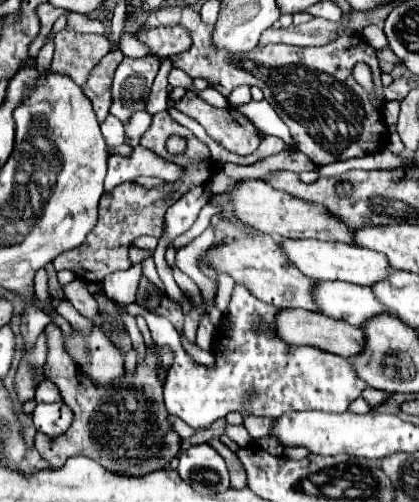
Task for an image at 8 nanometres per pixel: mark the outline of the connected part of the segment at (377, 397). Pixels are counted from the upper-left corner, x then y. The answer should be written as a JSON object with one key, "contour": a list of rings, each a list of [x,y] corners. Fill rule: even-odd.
{"contour":[[[366,387],[366,389],[362,391],[362,399],[366,399],[366,403],[370,403],[372,407],[374,407],[374,405],[380,405],[386,397],[388,397],[388,393],[382,393],[382,391],[370,389],[370,387]]]}

